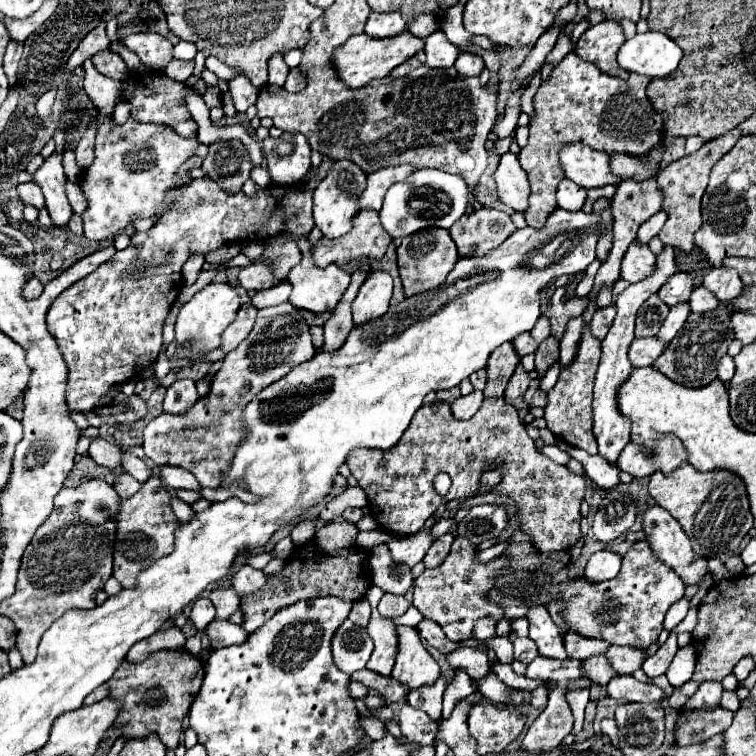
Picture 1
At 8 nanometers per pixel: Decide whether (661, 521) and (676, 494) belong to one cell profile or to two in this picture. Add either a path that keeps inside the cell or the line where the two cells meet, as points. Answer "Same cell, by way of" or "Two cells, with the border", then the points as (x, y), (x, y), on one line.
Two cells, with the border (656, 503), (665, 508), (681, 525), (681, 528), (689, 537), (691, 548), (699, 556), (708, 559)

